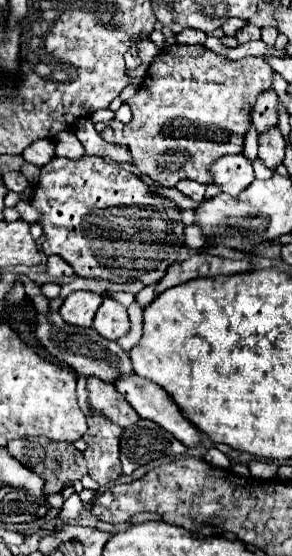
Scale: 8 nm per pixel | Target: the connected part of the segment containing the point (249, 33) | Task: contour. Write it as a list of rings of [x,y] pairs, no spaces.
[[[247,24],[245,28],[239,30],[239,44],[245,44],[245,42],[251,42],[251,40],[259,40],[261,38],[261,30],[253,24]]]

